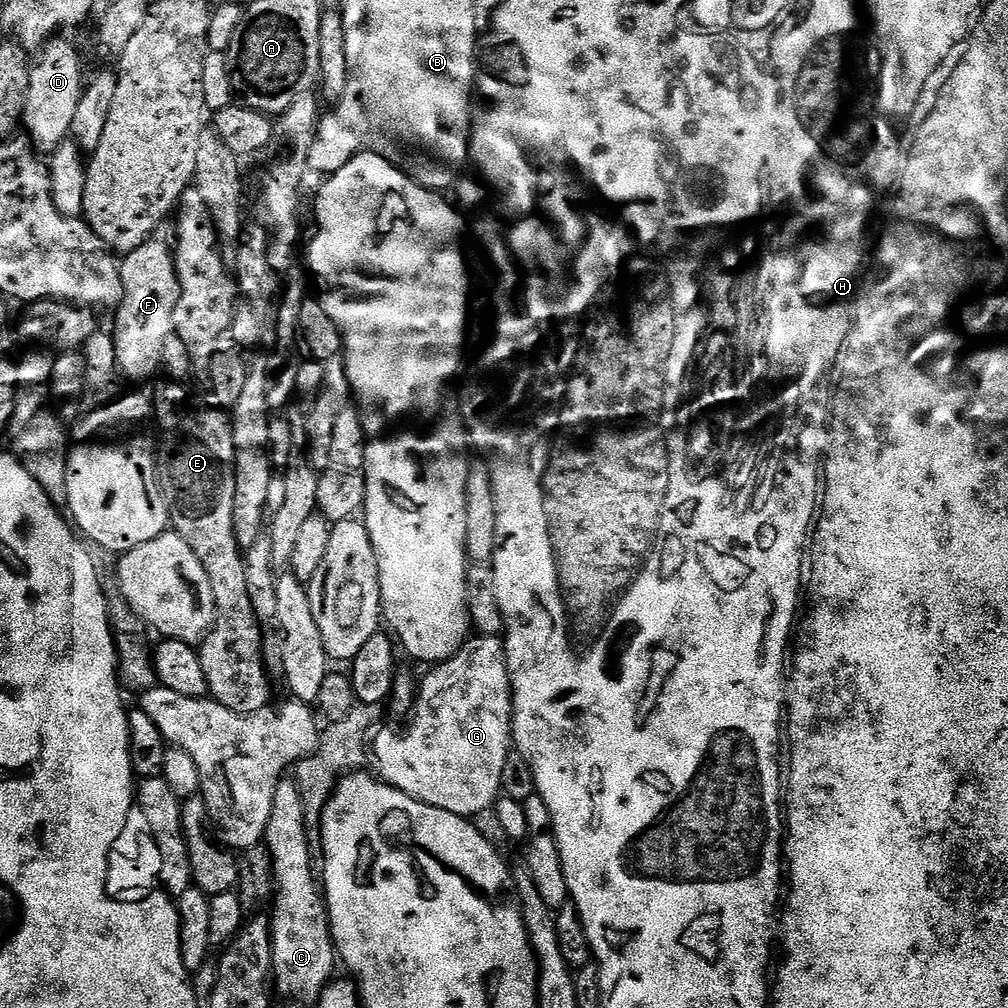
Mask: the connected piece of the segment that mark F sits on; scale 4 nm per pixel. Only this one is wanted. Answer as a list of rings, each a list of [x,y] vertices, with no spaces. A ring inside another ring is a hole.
[[[161,226],[138,246],[138,250],[127,253],[120,260],[122,274],[122,290],[124,297],[119,308],[115,309],[116,328],[114,327],[114,346],[118,354],[121,377],[128,380],[148,380],[162,368],[162,350],[166,346],[166,338],[174,335],[172,323],[174,310],[180,297],[180,283],[176,273],[176,230],[172,226]]]

